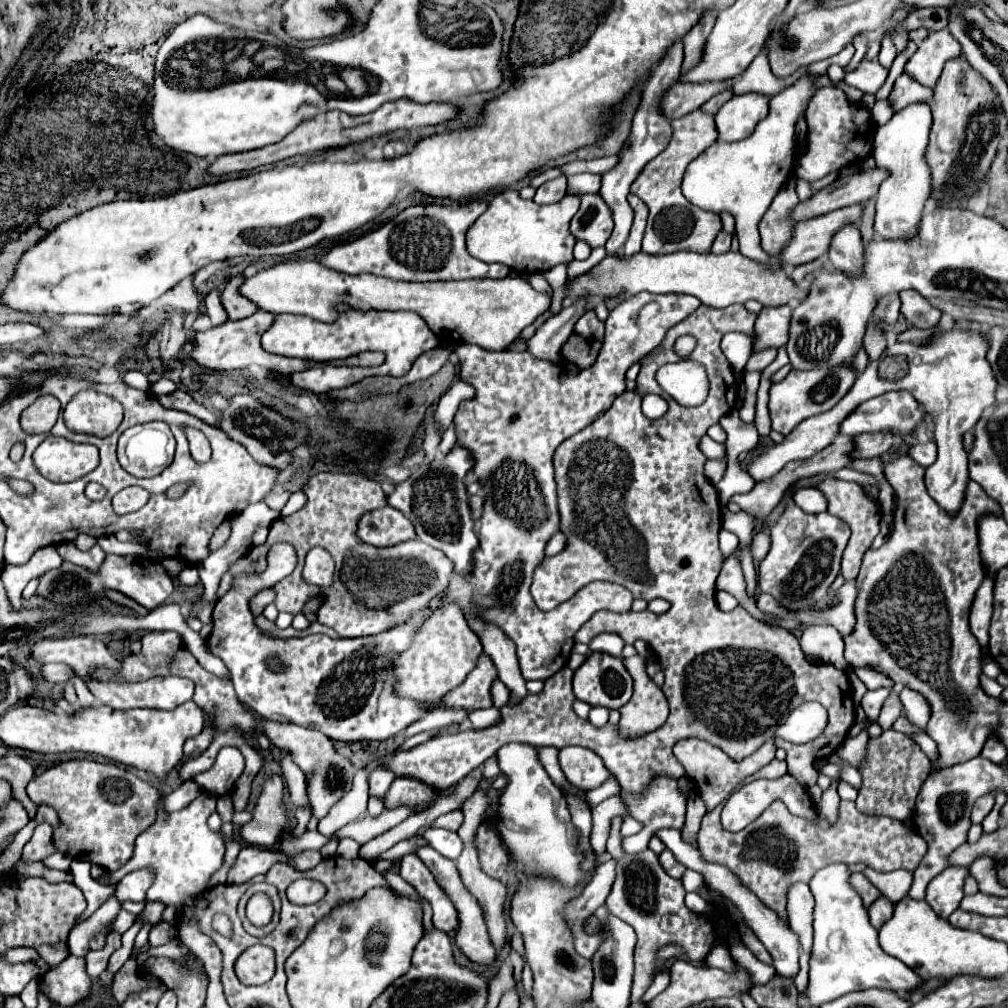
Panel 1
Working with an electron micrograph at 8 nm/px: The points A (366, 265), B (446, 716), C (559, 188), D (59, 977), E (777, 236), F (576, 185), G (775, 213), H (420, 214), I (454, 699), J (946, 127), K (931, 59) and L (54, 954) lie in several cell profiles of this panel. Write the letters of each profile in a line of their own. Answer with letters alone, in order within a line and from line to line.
A H
B
C
D
E G
F
I
J
K
L

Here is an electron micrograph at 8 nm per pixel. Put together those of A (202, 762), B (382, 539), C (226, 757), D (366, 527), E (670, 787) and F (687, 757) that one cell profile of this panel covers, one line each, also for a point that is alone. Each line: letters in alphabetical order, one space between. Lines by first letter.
A
B D
C
E
F

